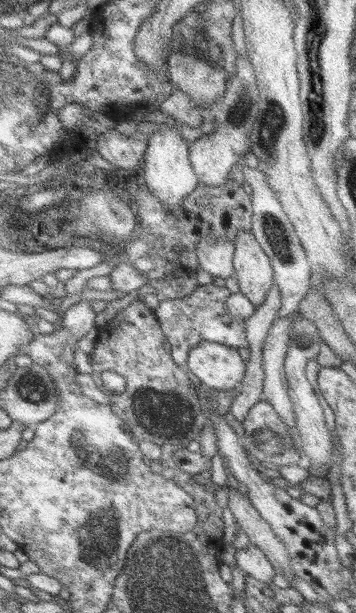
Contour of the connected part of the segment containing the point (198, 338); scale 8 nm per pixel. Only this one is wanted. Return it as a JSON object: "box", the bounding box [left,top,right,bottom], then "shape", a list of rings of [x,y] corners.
{"box":[153,282,247,368],"shape":[[[221,282],[196,285],[192,293],[184,299],[162,301],[154,308],[153,316],[161,329],[162,335],[170,345],[170,359],[178,367],[184,368],[184,359],[188,350],[198,342],[214,342],[232,349],[247,348],[243,336],[243,320],[232,319],[225,314],[223,302],[229,296],[228,290]]]}

